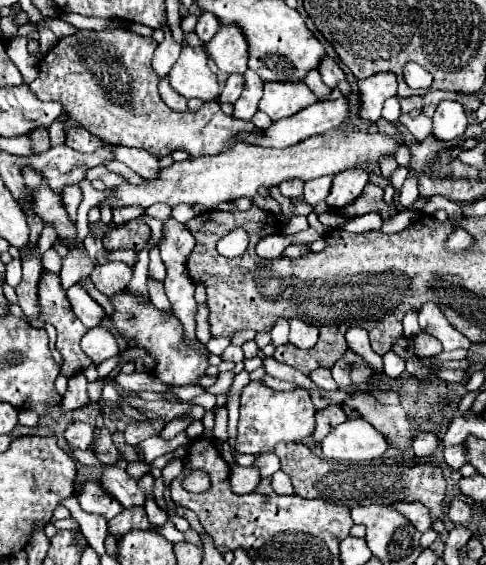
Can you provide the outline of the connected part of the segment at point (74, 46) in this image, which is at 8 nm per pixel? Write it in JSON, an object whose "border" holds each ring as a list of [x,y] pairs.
{"border":[[[78,30],[72,36],[58,38],[56,46],[40,60],[38,64],[38,78],[30,84],[32,92],[40,100],[50,102],[62,102],[68,110],[68,114],[90,134],[98,136],[100,140],[108,144],[122,144],[122,146],[134,146],[144,148],[152,152],[154,156],[162,158],[172,154],[174,150],[184,150],[190,156],[202,156],[202,154],[218,154],[236,144],[236,136],[240,132],[254,132],[262,134],[260,128],[256,128],[252,122],[238,120],[234,116],[226,116],[220,110],[218,102],[204,102],[200,110],[196,112],[174,112],[166,104],[162,104],[162,98],[156,90],[156,78],[158,74],[152,68],[152,56],[158,48],[158,42],[152,36],[140,36],[132,30],[110,30],[110,32],[96,32],[96,30]]]}

